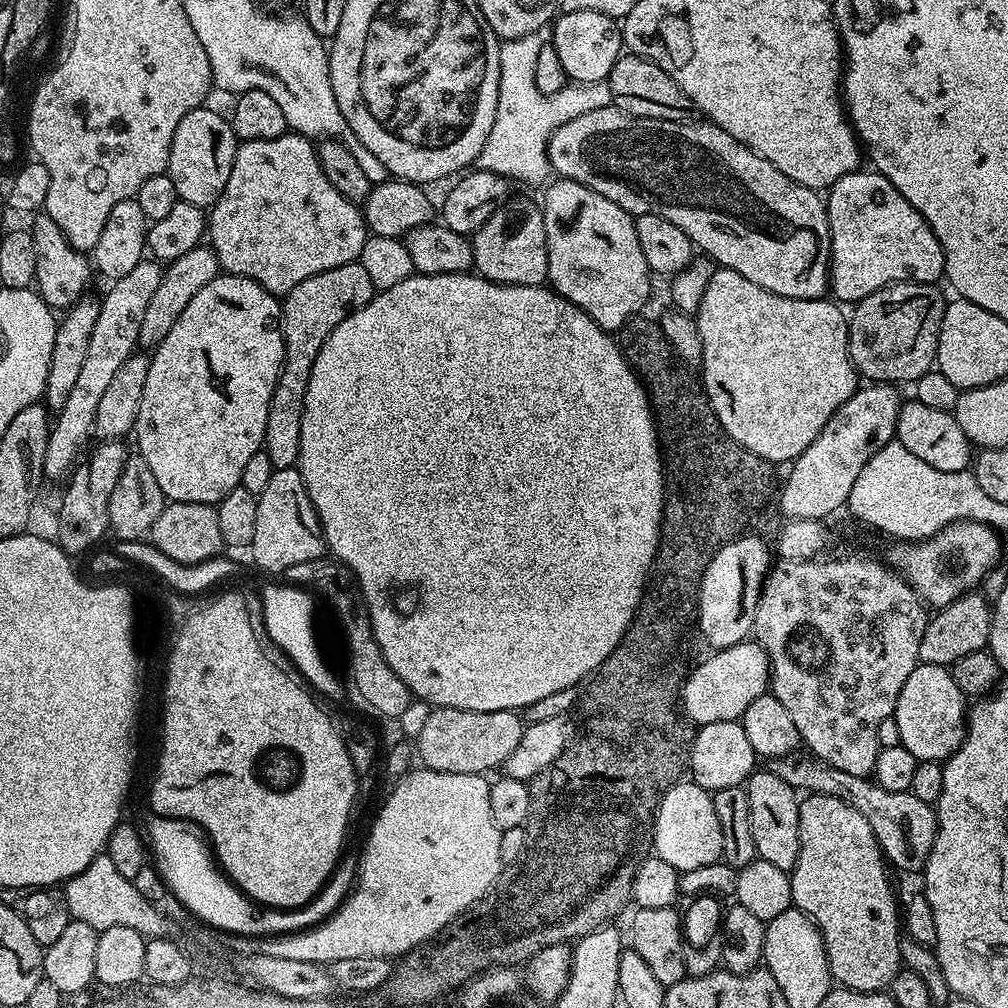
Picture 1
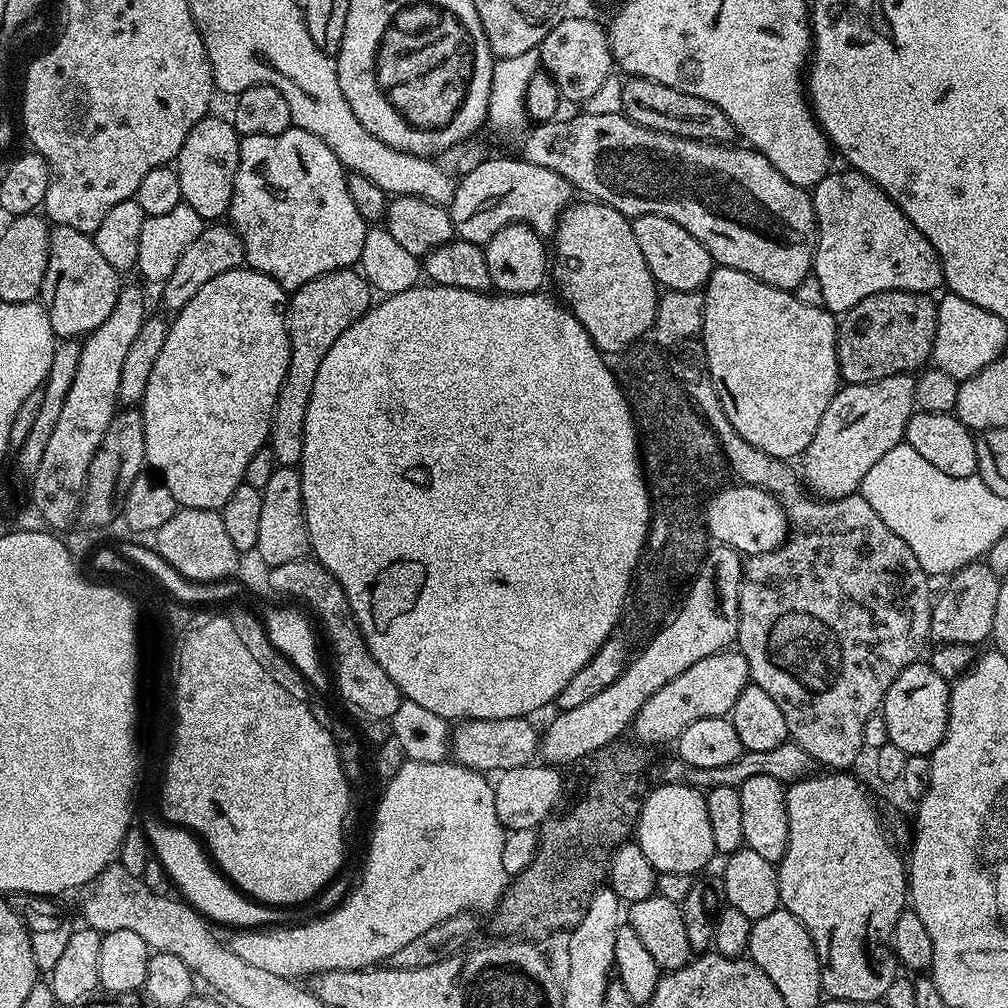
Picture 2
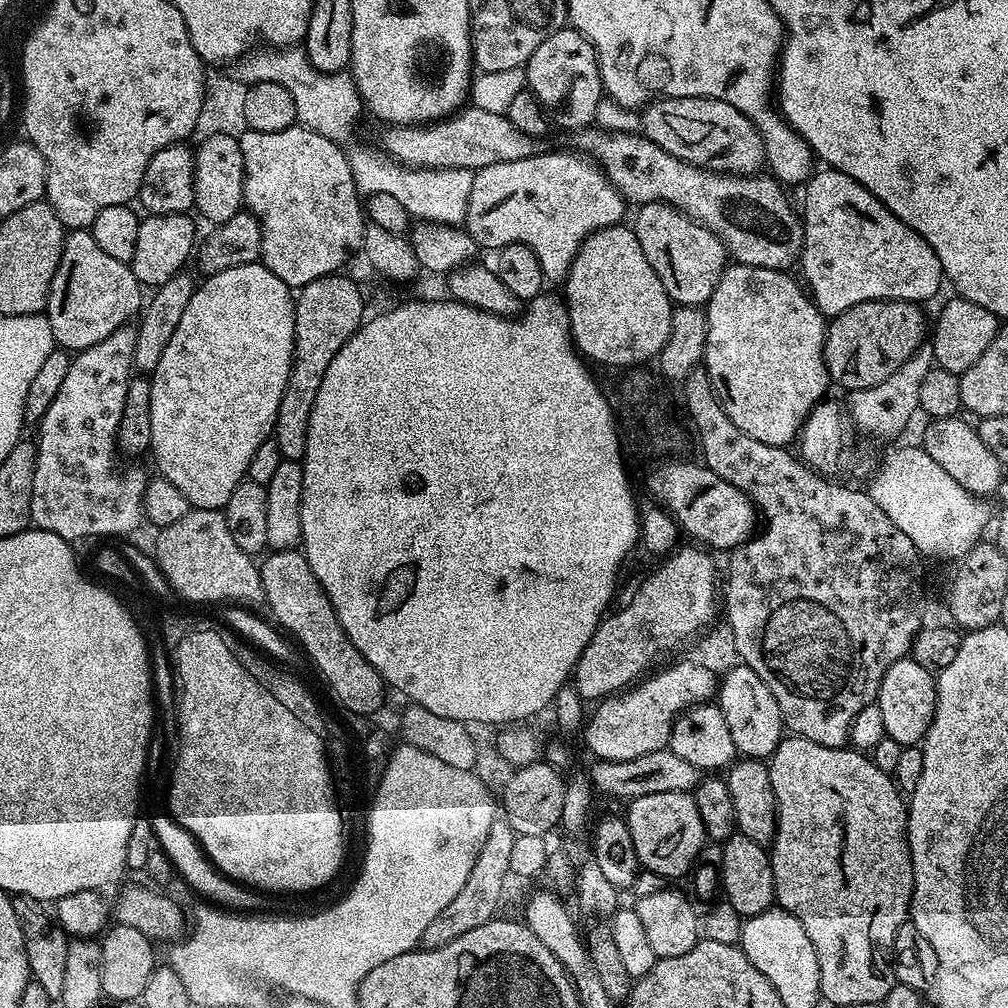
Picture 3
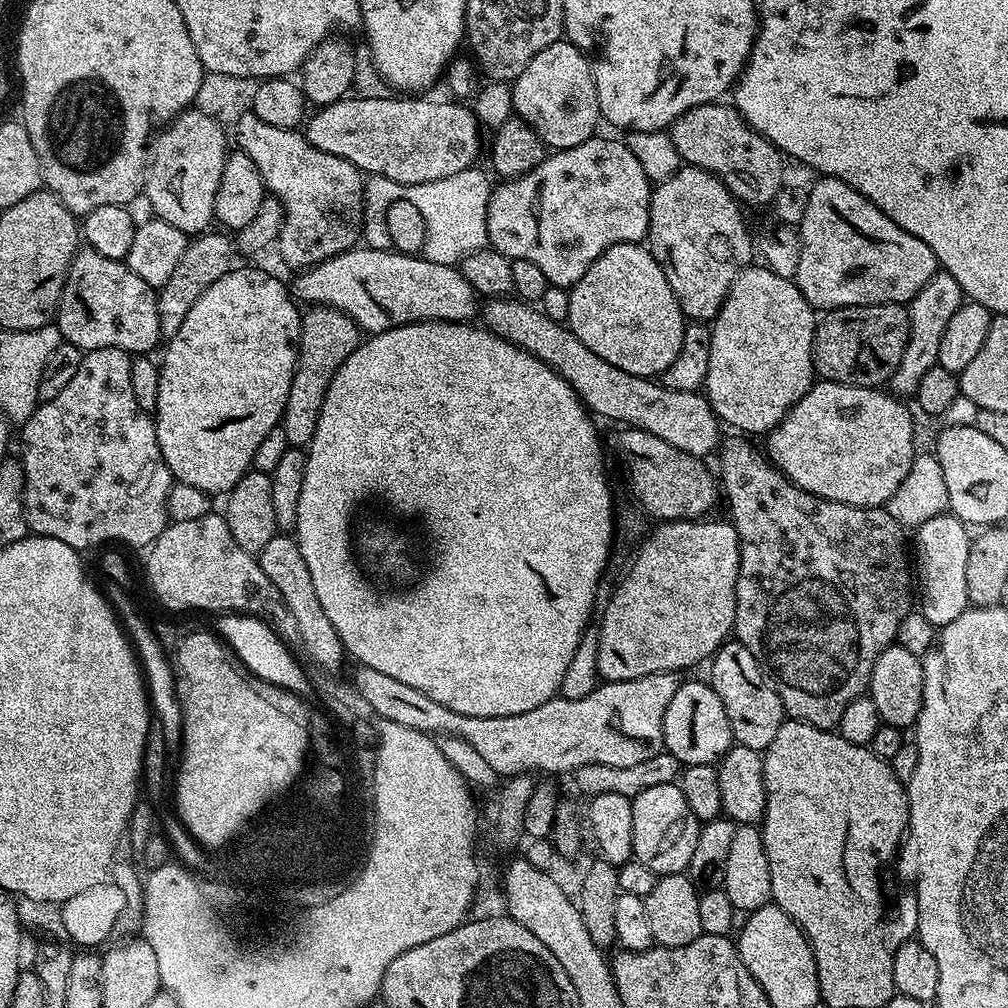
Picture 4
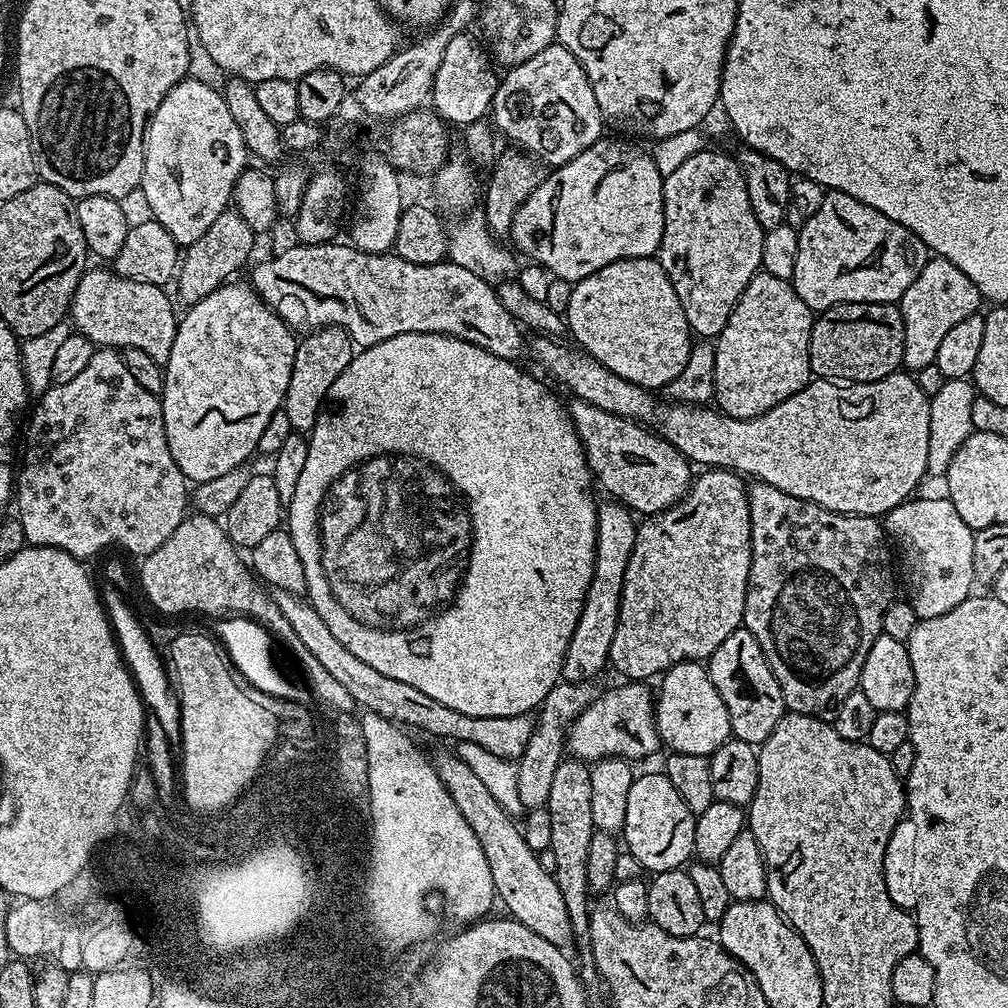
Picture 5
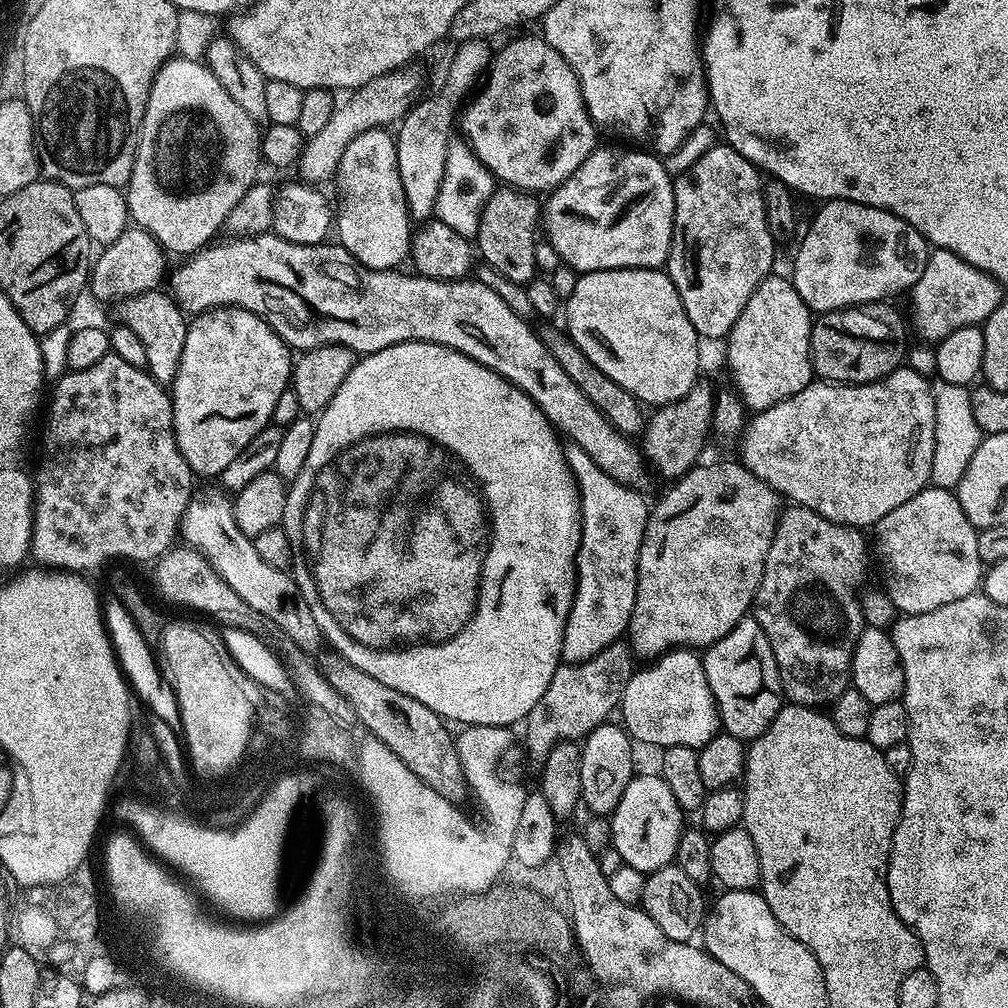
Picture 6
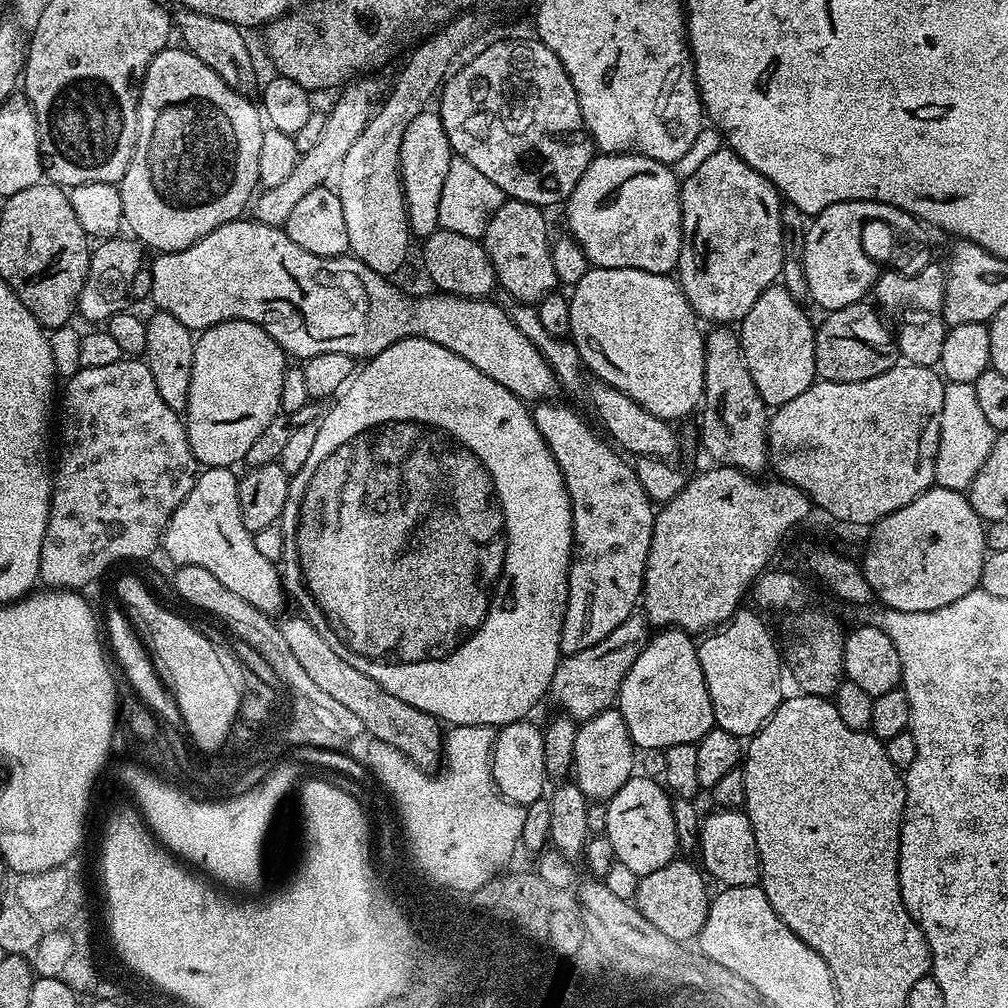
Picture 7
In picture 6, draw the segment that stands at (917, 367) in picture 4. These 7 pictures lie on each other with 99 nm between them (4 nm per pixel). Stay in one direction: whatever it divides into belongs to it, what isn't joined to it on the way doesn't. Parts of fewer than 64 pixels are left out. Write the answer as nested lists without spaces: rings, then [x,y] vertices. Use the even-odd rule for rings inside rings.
[[[932,248],[928,253],[926,270],[922,270],[922,278],[918,278],[918,282],[910,290],[911,331],[916,331],[924,339],[921,341],[939,342],[946,338],[946,334],[954,334],[954,330],[983,325],[984,320],[990,318],[990,314],[994,314],[994,310],[1000,305],[1000,292],[1002,286],[987,272],[970,266],[970,262],[958,258],[958,254],[950,250]]]

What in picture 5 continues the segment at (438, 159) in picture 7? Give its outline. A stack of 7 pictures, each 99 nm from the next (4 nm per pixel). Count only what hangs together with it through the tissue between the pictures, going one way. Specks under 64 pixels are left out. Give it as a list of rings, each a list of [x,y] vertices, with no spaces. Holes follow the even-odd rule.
[[[459,32],[446,46],[442,62],[439,63],[438,70],[435,72],[430,97],[433,111],[439,113],[447,123],[454,124],[454,122],[458,122],[461,126],[467,126],[474,121],[483,119],[491,111],[494,94],[497,92],[499,84],[499,75],[495,70],[497,71],[483,41],[473,33]]]

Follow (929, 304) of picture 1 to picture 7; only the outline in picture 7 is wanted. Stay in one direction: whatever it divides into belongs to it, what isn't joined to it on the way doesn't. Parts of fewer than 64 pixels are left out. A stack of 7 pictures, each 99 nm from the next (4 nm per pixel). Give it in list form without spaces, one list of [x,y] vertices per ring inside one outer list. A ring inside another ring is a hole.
[[[868,302],[851,304],[827,313],[823,317],[825,320],[815,325],[814,362],[819,379],[862,382],[866,378],[878,378],[878,374],[890,370],[898,363],[893,333],[884,325],[885,317],[877,312]]]

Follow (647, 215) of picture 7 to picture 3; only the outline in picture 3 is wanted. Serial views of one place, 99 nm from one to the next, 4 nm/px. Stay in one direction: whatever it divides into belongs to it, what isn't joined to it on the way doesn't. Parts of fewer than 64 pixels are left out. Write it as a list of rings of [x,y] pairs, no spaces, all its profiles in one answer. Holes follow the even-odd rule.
[[[541,151],[518,162],[498,162],[494,166],[479,169],[474,178],[474,187],[470,190],[470,206],[466,206],[466,218],[462,225],[464,231],[470,234],[470,238],[474,238],[481,249],[499,250],[511,244],[524,244],[534,250],[544,271],[545,281],[567,280],[568,271],[584,245],[584,240],[592,232],[621,223],[625,219],[623,216],[624,208],[626,209],[624,197],[608,181],[604,169],[579,151],[571,151]]]

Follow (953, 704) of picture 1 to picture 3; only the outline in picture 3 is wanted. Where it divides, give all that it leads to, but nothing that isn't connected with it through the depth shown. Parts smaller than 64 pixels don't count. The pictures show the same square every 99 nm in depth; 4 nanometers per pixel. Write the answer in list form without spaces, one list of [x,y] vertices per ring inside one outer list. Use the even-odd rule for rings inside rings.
[[[910,658],[894,662],[882,678],[875,704],[882,710],[882,722],[886,726],[885,737],[901,746],[916,746],[930,730],[930,722],[936,709],[936,677],[933,669],[918,666]]]

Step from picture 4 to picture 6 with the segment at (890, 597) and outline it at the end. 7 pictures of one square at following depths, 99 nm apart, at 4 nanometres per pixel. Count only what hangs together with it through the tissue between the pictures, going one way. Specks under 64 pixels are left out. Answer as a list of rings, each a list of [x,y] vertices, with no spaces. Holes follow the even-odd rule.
[[[788,506],[788,509],[786,508],[787,507],[779,513],[776,527],[773,530],[770,550],[764,559],[762,582],[758,586],[756,597],[752,599],[750,612],[758,622],[758,626],[762,626],[766,638],[770,642],[770,650],[774,650],[774,658],[778,662],[780,683],[785,697],[787,697],[791,703],[800,704],[803,708],[815,708],[820,710],[825,706],[831,705],[833,700],[837,700],[837,698],[850,687],[854,650],[856,649],[856,643],[858,642],[860,633],[863,632],[866,627],[864,615],[860,609],[860,598],[862,589],[865,587],[865,585],[863,586],[864,575],[868,572],[868,552],[870,556],[870,544],[869,541],[868,544],[864,541],[865,533],[859,528],[851,528],[845,524],[835,524],[826,518],[822,518],[817,512],[811,512],[808,508],[801,508],[799,506]]]

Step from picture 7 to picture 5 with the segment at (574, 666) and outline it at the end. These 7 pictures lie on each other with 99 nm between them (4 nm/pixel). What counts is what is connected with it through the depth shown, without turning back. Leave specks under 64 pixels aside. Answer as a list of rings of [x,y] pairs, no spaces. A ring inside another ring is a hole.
[[[561,682],[554,685],[550,694],[546,694],[543,704],[538,709],[532,733],[524,747],[524,753],[515,761],[517,768],[518,797],[524,810],[542,808],[550,798],[550,782],[554,778],[554,770],[566,756],[566,733],[572,726],[572,721],[586,710],[586,706],[594,698],[593,685],[569,684]]]

